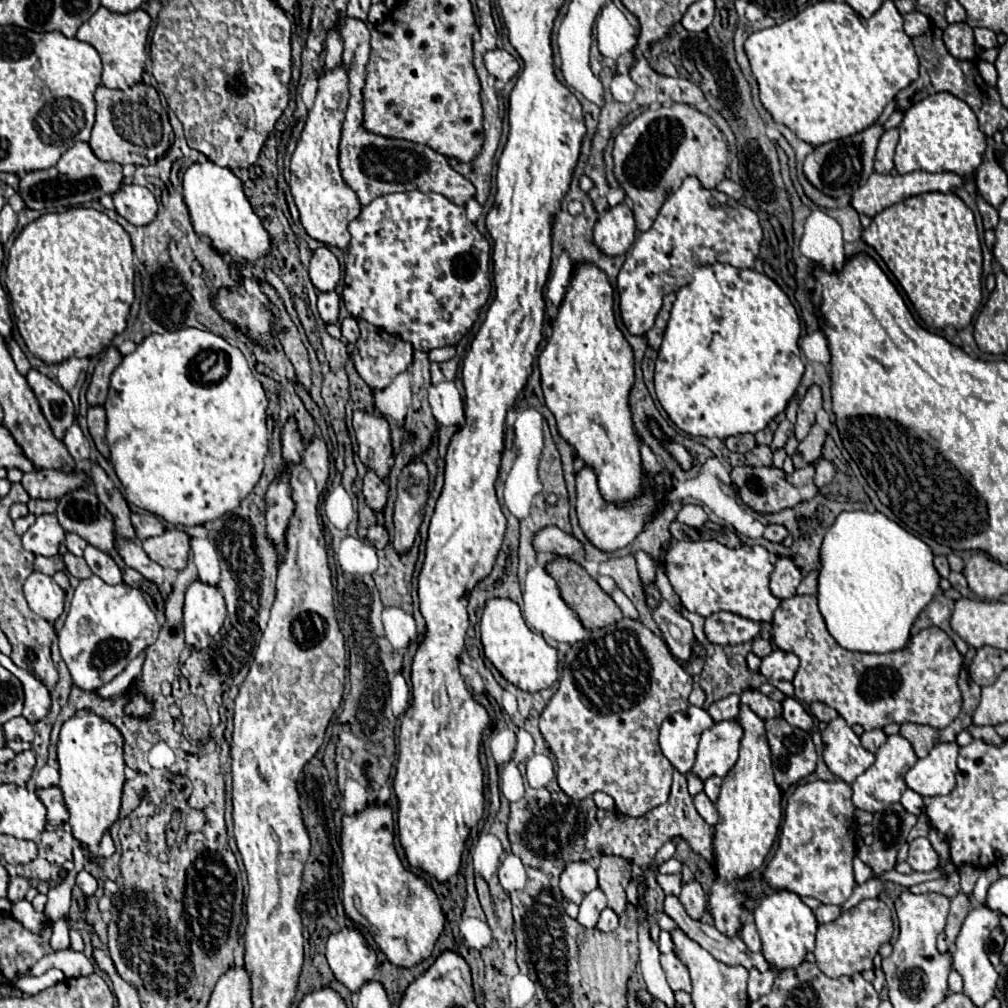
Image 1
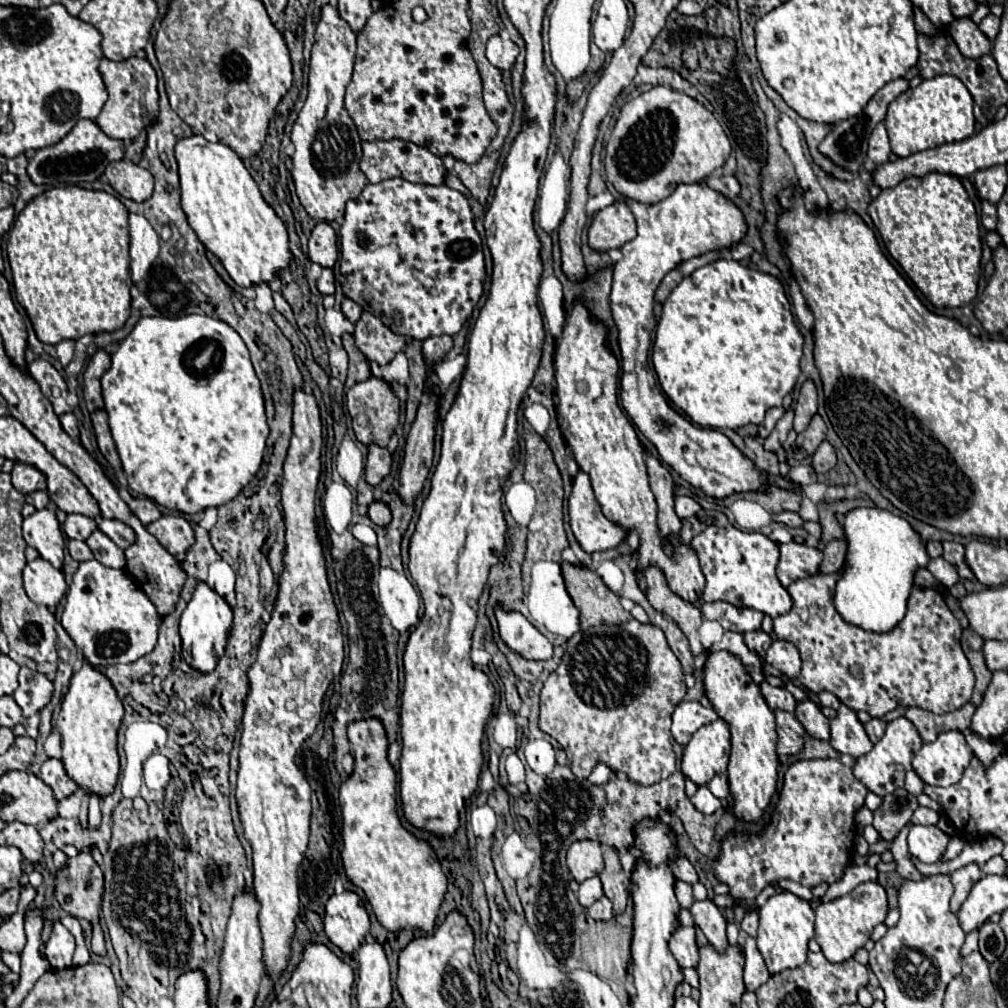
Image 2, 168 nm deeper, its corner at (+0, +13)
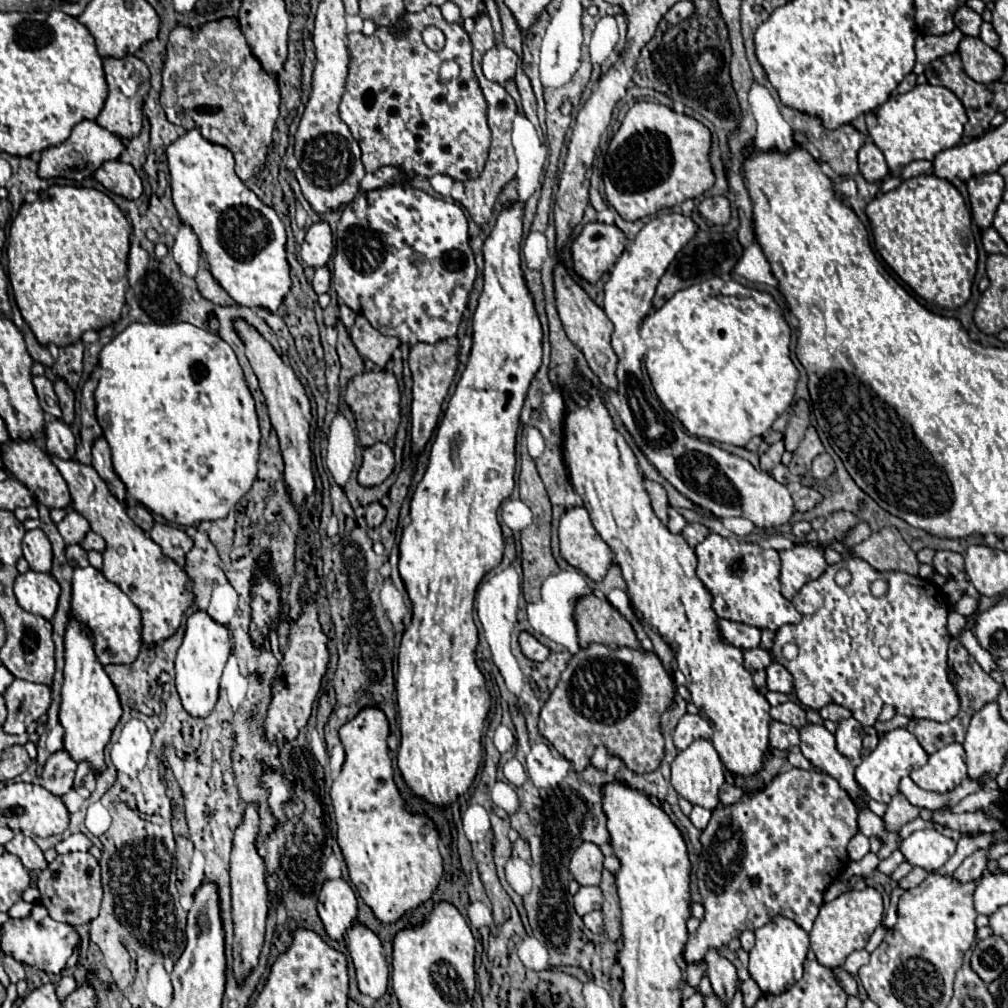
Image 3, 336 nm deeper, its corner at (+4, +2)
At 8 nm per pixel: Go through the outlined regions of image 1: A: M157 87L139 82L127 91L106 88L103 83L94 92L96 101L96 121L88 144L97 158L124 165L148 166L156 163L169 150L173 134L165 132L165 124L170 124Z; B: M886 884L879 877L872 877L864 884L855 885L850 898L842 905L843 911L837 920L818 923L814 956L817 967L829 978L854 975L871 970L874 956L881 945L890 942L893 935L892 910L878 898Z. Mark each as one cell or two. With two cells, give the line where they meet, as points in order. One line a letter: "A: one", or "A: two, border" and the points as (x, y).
A: one
B: two, border (877, 897), (862, 899), (843, 911)

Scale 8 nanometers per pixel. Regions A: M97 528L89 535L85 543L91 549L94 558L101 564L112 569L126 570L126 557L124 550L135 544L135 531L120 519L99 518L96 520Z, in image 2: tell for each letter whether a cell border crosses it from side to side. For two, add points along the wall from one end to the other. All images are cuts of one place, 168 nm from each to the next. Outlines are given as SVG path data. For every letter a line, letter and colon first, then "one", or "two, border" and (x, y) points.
A: two, border (97, 528), (102, 530), (123, 550)

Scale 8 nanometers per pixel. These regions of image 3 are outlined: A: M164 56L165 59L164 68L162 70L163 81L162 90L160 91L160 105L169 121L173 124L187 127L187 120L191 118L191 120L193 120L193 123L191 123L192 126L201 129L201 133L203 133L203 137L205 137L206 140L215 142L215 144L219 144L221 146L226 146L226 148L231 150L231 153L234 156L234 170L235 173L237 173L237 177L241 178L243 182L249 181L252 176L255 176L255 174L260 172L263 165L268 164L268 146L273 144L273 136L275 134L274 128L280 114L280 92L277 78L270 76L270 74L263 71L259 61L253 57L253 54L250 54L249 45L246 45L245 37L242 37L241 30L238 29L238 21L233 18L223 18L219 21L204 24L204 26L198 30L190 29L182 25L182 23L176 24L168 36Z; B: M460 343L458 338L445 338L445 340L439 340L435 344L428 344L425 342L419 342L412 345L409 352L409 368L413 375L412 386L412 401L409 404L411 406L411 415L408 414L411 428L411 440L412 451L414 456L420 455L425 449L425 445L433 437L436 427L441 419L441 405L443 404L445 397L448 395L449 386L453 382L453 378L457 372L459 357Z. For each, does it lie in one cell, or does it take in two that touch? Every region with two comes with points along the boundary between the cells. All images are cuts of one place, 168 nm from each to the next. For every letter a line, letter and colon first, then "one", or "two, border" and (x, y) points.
A: one
B: one

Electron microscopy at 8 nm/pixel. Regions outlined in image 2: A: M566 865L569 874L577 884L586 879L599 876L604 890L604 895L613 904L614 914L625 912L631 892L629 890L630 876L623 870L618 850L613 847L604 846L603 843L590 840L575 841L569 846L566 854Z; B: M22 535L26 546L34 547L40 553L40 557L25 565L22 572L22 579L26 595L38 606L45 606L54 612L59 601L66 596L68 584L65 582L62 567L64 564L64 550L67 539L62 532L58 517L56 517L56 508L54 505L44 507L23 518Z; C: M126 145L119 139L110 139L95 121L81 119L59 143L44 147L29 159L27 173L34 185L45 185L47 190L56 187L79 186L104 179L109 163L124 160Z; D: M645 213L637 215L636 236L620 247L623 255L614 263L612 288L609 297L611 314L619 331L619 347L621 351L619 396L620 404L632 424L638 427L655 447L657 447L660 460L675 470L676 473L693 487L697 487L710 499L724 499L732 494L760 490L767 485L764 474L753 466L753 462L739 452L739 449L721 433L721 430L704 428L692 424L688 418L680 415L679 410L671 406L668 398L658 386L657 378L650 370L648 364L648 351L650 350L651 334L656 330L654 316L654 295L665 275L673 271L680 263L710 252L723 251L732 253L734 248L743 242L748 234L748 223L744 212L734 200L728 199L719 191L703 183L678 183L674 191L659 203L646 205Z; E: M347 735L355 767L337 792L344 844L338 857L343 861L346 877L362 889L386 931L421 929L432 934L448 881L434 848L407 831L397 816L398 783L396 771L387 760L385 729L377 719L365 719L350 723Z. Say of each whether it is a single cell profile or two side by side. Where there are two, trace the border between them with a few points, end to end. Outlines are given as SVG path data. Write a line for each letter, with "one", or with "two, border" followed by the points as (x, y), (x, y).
A: two, border (603, 845), (601, 847), (603, 867), (597, 875)
B: two, border (40, 556), (51, 563), (61, 570)
C: one
D: one
E: one

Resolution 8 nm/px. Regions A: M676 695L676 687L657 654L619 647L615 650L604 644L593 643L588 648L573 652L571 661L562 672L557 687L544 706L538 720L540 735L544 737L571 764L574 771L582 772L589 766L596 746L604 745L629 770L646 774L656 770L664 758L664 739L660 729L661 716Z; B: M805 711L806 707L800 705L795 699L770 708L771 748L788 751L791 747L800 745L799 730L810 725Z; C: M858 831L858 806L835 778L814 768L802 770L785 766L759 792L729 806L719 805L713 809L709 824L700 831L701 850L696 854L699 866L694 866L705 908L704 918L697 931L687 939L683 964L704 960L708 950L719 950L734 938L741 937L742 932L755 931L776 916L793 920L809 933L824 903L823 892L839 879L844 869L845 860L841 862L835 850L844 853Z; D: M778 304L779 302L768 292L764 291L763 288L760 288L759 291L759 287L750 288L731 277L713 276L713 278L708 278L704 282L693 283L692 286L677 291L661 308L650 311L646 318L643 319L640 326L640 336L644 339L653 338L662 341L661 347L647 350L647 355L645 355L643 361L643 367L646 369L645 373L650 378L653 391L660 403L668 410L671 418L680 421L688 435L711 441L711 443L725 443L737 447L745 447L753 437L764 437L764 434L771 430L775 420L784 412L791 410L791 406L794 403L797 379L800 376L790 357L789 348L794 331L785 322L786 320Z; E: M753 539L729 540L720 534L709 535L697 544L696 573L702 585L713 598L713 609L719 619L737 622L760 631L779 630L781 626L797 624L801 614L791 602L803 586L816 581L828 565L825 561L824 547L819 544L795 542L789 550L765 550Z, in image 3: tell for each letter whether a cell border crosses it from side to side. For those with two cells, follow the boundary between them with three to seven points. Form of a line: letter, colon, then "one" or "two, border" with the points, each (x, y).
A: one
B: two, border (772, 720), (793, 725), (798, 730)
C: one
D: one
E: two, border (778, 552), (780, 559), (779, 590), (790, 600)

